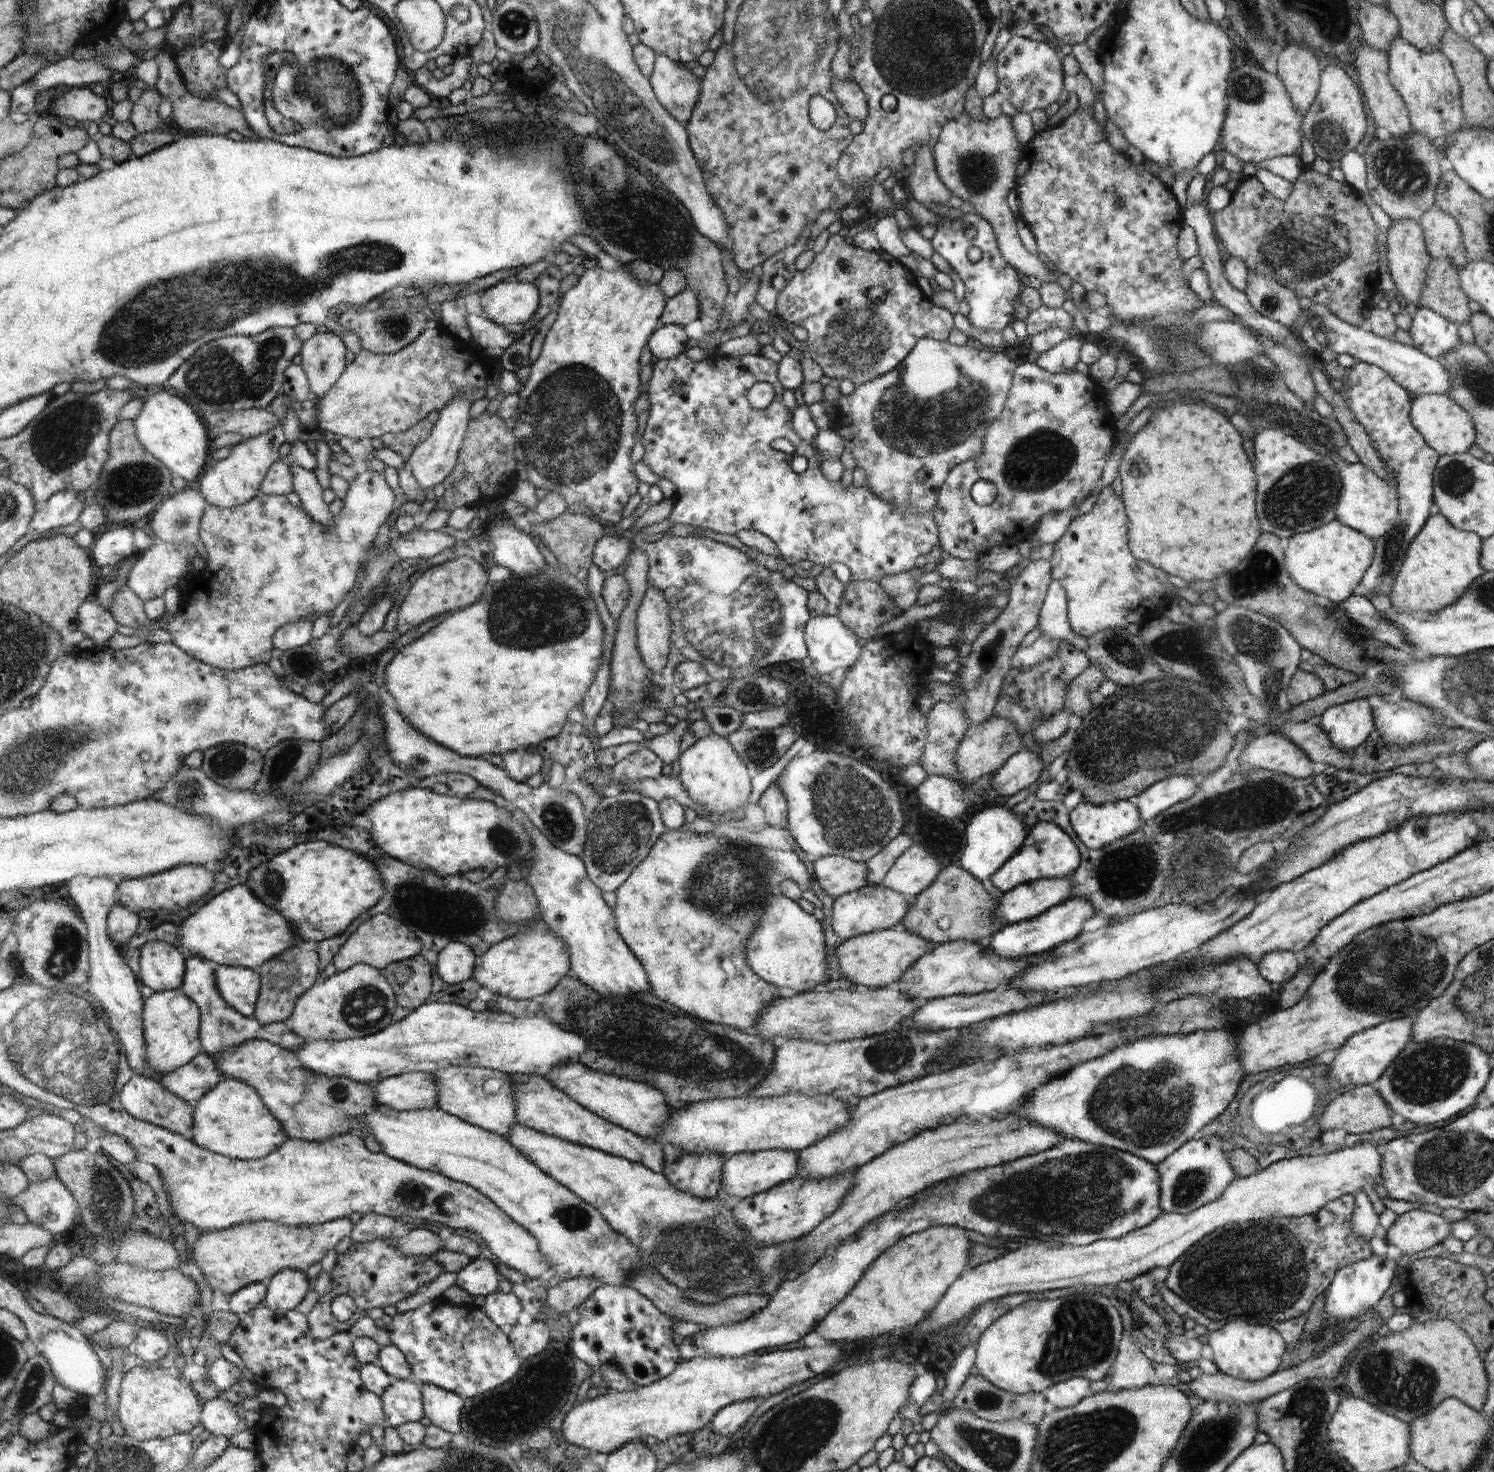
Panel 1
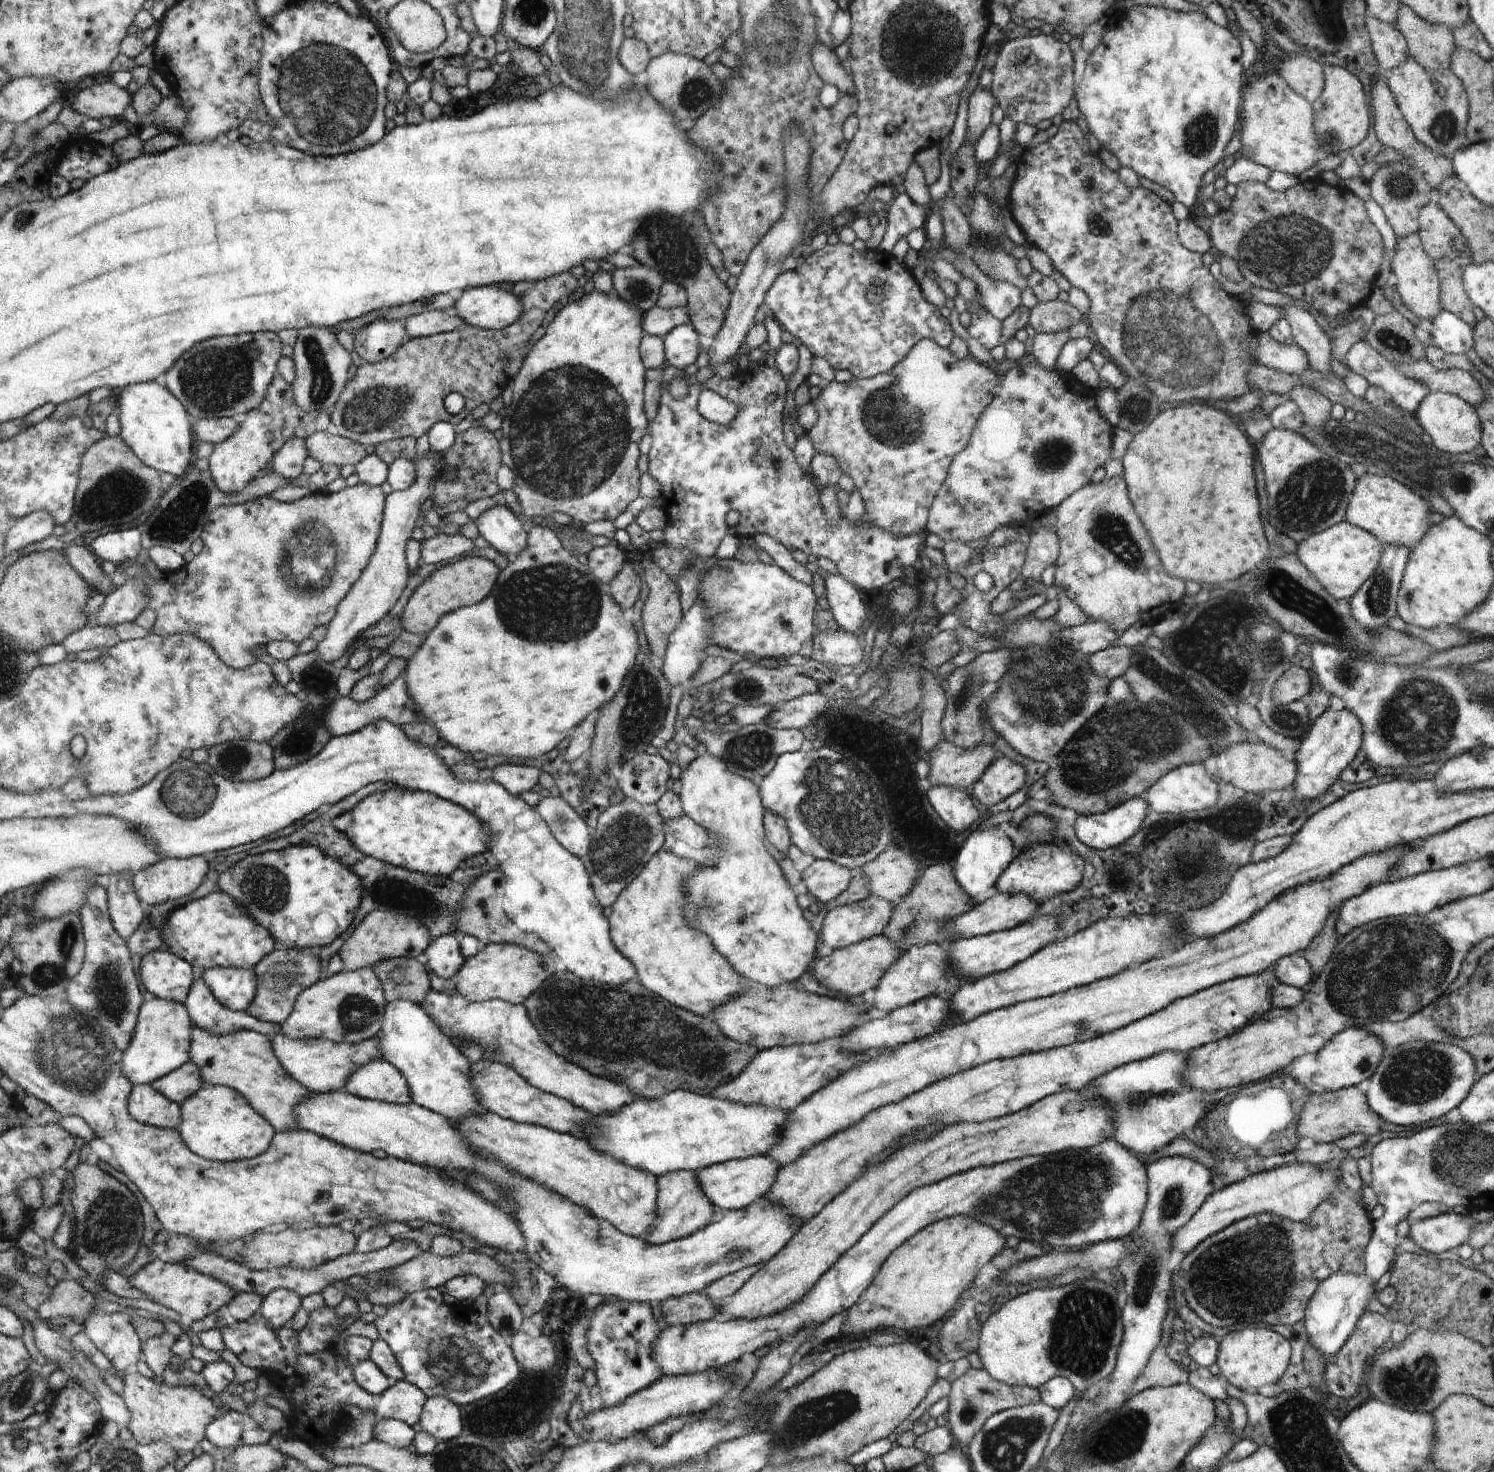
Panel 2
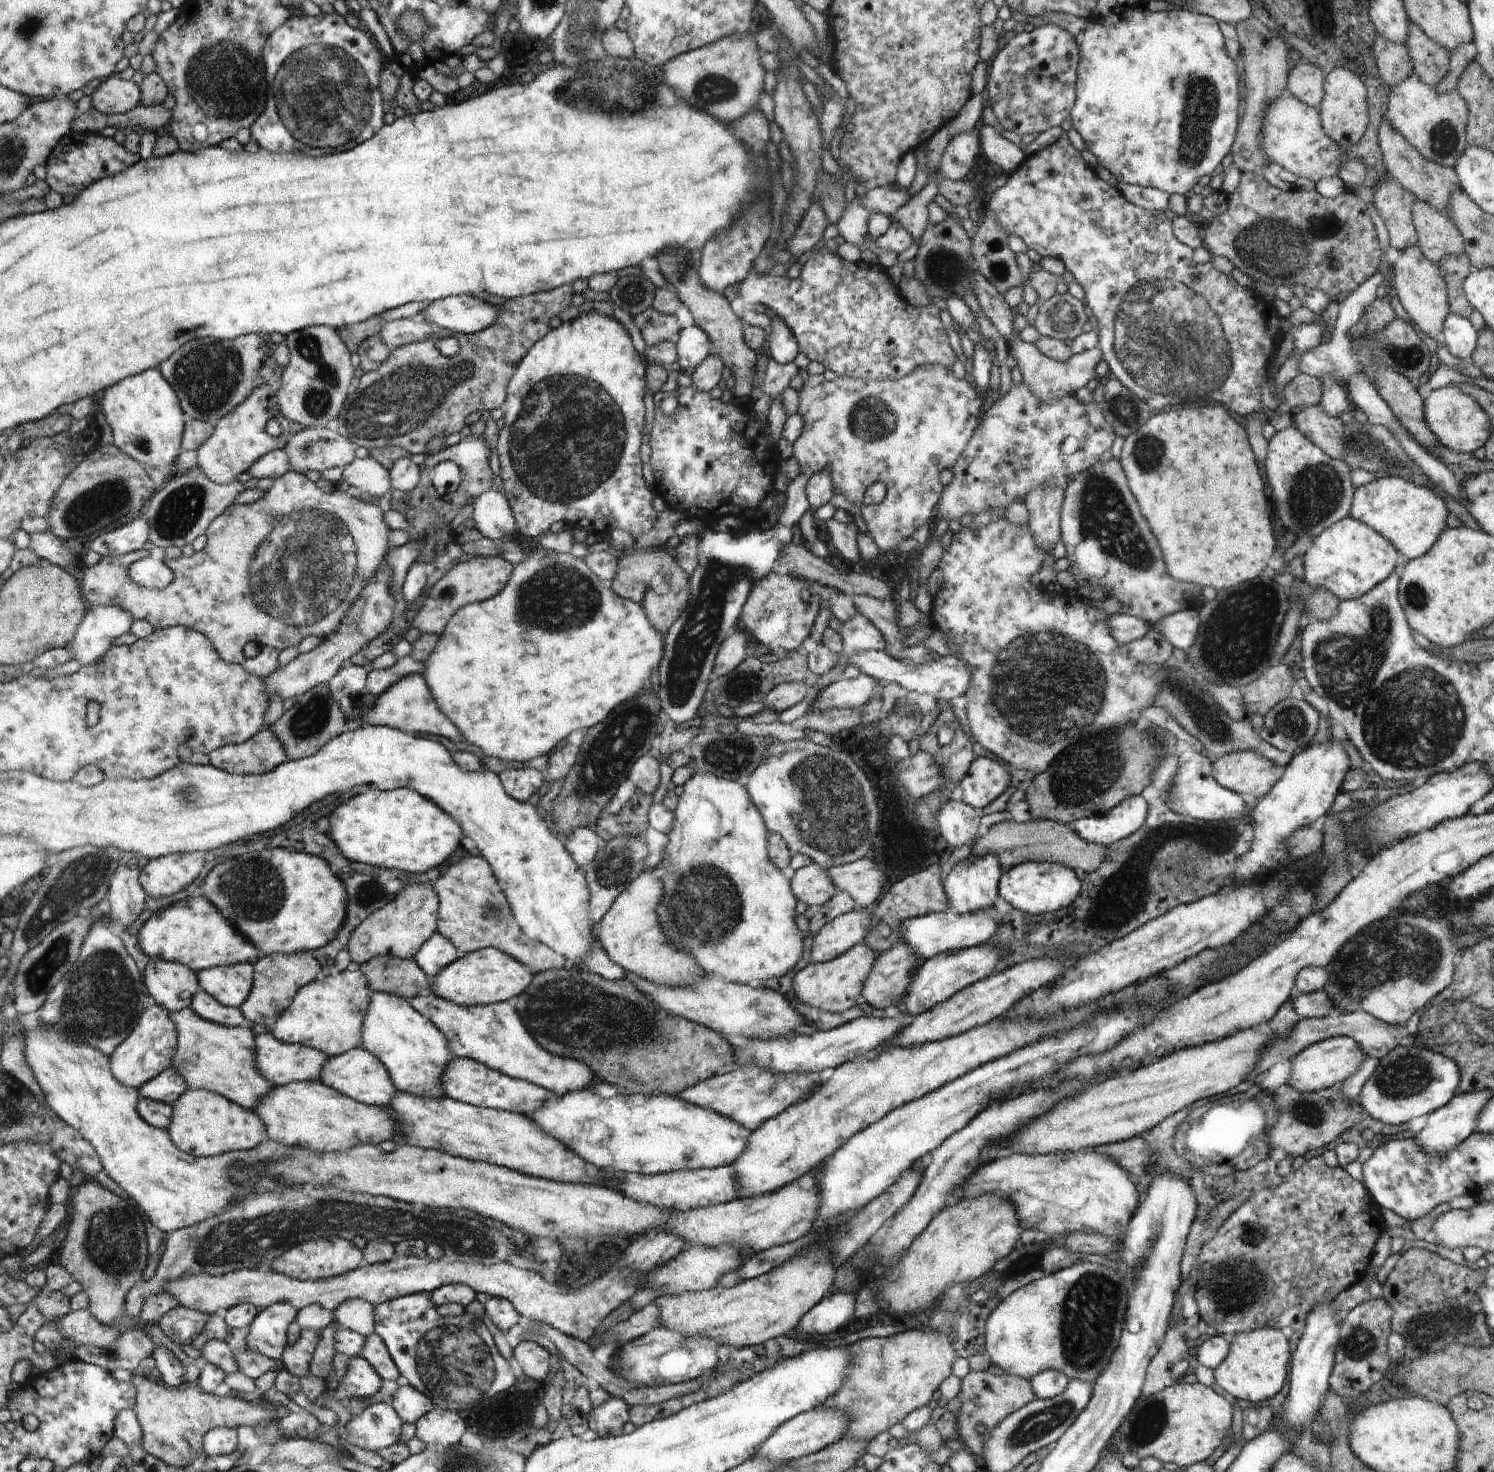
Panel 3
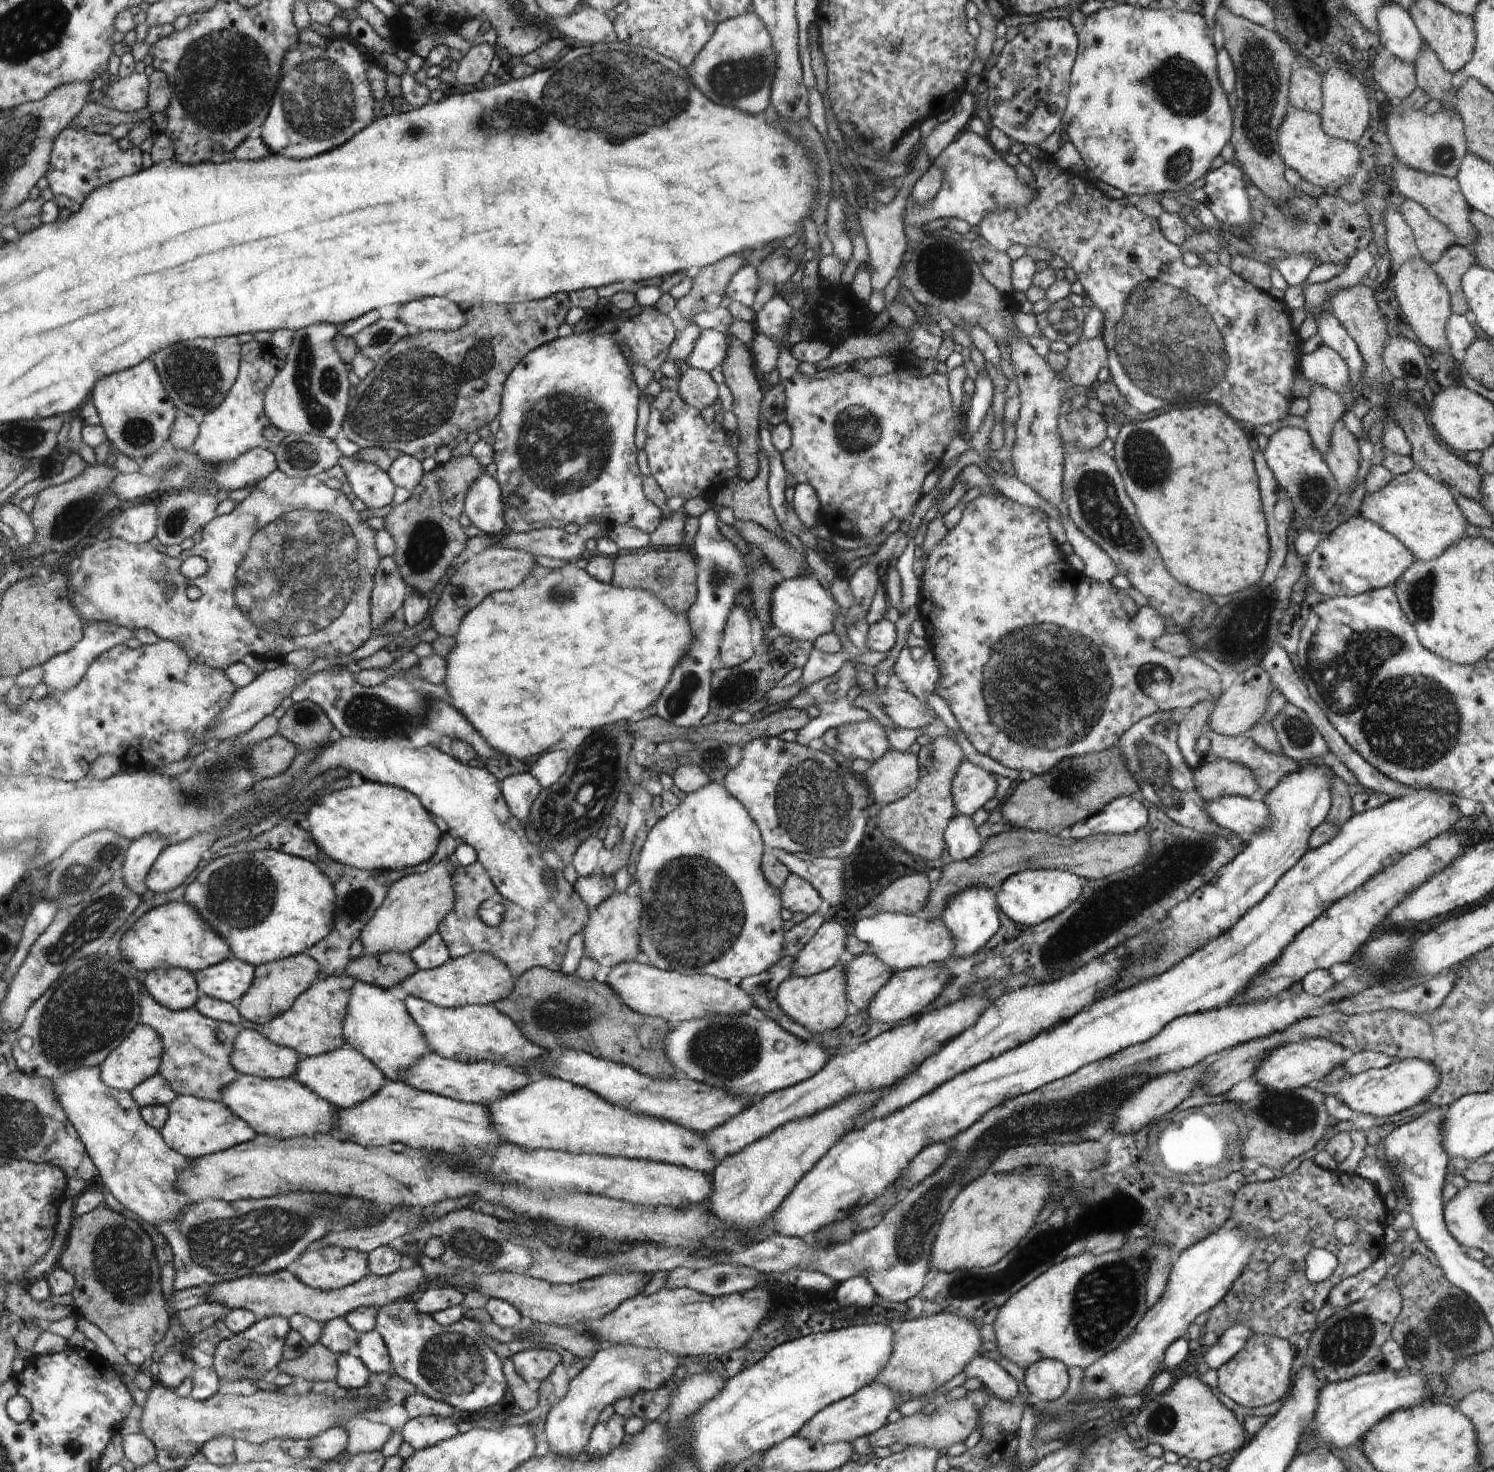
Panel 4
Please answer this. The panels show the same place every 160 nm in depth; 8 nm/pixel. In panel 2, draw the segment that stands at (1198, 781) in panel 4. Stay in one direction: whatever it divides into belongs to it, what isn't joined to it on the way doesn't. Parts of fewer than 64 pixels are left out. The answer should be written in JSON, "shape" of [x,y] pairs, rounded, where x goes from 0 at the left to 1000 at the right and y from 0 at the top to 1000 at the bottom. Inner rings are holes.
{"shape":[[[829,503],[813,514],[815,526],[819,531],[825,533],[836,539],[862,536],[867,532],[868,518],[866,516],[861,515],[853,508],[849,507],[845,503]]]}

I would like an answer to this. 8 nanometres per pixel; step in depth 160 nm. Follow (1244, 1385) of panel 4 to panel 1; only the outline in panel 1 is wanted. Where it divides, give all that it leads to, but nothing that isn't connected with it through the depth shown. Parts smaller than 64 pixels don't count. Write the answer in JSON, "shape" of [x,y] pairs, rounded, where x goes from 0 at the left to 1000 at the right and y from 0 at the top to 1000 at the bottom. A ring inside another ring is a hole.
{"shape":[[[831,897],[821,897],[818,902],[811,904],[809,907],[809,914],[811,916],[813,927],[817,932],[833,938],[843,938],[853,933],[856,930],[855,928],[859,924],[858,921],[861,918],[858,907],[850,899],[839,900]]]}

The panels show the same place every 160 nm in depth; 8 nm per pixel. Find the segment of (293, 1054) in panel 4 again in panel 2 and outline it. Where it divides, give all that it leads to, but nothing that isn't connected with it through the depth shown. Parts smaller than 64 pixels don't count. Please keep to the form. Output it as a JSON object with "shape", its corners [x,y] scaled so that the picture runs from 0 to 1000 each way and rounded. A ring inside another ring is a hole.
{"shape":[[[187,701],[181,704],[181,707],[183,714],[189,723],[191,728],[209,743],[230,740],[235,732],[242,725],[245,725],[250,721],[258,721],[256,720],[256,715],[254,711],[255,707],[253,704],[249,704],[240,709],[224,709],[216,704],[201,707]]]}

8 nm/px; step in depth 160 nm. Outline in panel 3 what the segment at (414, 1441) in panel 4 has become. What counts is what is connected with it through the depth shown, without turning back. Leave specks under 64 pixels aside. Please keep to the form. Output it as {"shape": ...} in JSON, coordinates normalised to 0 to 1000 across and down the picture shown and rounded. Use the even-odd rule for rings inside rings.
{"shape":[[[289,956],[278,966],[278,974],[285,982],[301,983],[308,981],[311,965],[304,959]]]}

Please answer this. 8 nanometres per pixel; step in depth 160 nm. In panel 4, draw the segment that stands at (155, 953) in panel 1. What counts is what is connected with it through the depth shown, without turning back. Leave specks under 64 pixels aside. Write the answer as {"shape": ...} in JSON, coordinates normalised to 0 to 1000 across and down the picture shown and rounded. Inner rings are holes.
{"shape":[[[125,658],[101,659],[99,671],[107,682],[117,687],[131,684],[135,677],[131,661]]]}

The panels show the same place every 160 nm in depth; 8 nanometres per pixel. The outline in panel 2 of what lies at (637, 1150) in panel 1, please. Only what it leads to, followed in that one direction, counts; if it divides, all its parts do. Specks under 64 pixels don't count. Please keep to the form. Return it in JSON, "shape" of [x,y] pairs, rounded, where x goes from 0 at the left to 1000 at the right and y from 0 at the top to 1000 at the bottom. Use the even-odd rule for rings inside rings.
{"shape":[[[326,720],[315,723],[317,736],[319,739],[320,746],[325,754],[346,763],[361,764],[372,769],[382,770],[388,774],[392,774],[394,772],[397,757],[393,754],[384,751],[381,747],[359,739],[337,721]]]}

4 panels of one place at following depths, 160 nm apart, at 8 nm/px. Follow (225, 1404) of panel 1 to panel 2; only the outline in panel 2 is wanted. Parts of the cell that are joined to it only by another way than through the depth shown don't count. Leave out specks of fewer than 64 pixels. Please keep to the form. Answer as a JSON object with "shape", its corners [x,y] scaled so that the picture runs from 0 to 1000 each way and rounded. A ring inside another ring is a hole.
{"shape":[[[149,957],[147,962],[139,970],[139,977],[147,984],[156,984],[161,980],[162,961]]]}

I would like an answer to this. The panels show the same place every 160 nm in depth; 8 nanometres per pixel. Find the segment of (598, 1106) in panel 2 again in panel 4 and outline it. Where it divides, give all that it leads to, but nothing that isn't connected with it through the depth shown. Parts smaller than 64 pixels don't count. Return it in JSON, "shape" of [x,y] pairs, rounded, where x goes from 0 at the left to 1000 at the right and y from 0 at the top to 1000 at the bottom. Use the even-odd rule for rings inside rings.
{"shape":[[[273,676],[272,687],[280,696],[286,709],[290,715],[305,721],[328,721],[336,722],[347,728],[355,726],[357,724],[364,722],[369,715],[354,707],[347,697],[331,683],[312,683],[310,684],[295,684],[281,677]]]}

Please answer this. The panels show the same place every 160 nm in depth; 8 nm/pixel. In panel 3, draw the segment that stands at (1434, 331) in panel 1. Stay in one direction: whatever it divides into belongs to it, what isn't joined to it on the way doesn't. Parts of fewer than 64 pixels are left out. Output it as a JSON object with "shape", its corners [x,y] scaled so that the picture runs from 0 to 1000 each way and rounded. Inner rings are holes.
{"shape":[[[969,213],[966,219],[967,235],[975,243],[983,243],[987,238],[989,234],[989,225],[984,217]]]}

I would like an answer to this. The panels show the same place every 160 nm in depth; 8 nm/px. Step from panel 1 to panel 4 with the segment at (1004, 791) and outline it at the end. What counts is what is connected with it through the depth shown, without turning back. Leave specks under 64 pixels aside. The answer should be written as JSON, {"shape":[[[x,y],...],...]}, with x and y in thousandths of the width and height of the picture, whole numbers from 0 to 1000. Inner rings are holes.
{"shape":[[[649,517],[641,522],[638,529],[638,543],[643,554],[651,554],[657,549],[667,537],[666,527]]]}

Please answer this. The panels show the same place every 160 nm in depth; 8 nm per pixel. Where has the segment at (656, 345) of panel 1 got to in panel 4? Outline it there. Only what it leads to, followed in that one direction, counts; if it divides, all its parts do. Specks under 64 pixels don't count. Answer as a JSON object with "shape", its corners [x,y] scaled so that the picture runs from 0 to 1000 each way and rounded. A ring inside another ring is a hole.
{"shape":[[[469,224],[462,242],[459,245],[459,249],[475,253],[483,247],[487,238],[488,230],[485,225]]]}

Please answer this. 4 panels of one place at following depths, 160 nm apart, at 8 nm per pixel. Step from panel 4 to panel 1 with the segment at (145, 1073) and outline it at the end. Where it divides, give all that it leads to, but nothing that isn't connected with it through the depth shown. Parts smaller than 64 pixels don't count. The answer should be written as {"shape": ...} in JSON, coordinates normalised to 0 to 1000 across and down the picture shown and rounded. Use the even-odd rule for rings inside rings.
{"shape":[[[122,671],[104,674],[98,679],[97,698],[100,711],[99,721],[105,730],[115,729],[137,715],[135,704],[136,686]]]}

